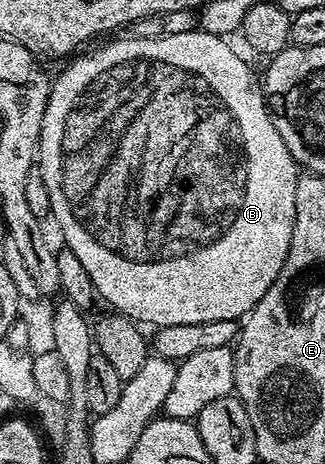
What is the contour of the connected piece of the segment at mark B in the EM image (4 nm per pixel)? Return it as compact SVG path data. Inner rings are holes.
M201 30L155 40L123 36L123 40L110 40L87 56L75 55L69 61L71 64L58 77L53 77L36 153L36 170L44 178L51 199L49 215L62 231L61 243L80 258L99 297L107 300L113 311L142 326L154 324L155 329L188 326L188 322L241 321L268 294L286 261L296 218L296 182L300 169L272 122L259 77L254 77L253 70L242 61L229 39Z

